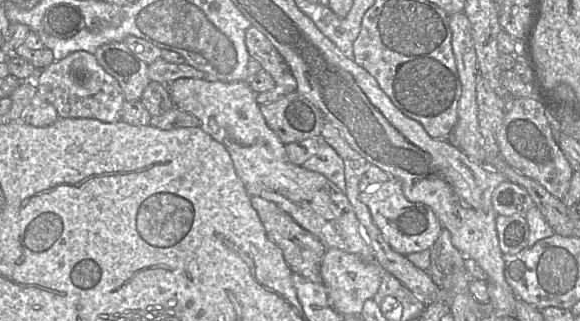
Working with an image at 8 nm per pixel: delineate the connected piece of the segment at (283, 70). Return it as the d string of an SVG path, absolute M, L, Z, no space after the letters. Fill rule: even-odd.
M251 26L245 35L247 50L252 59L262 66L275 81L275 87L256 95L259 105L272 103L279 98L296 91L297 81L288 64L270 42L270 40L255 26Z

